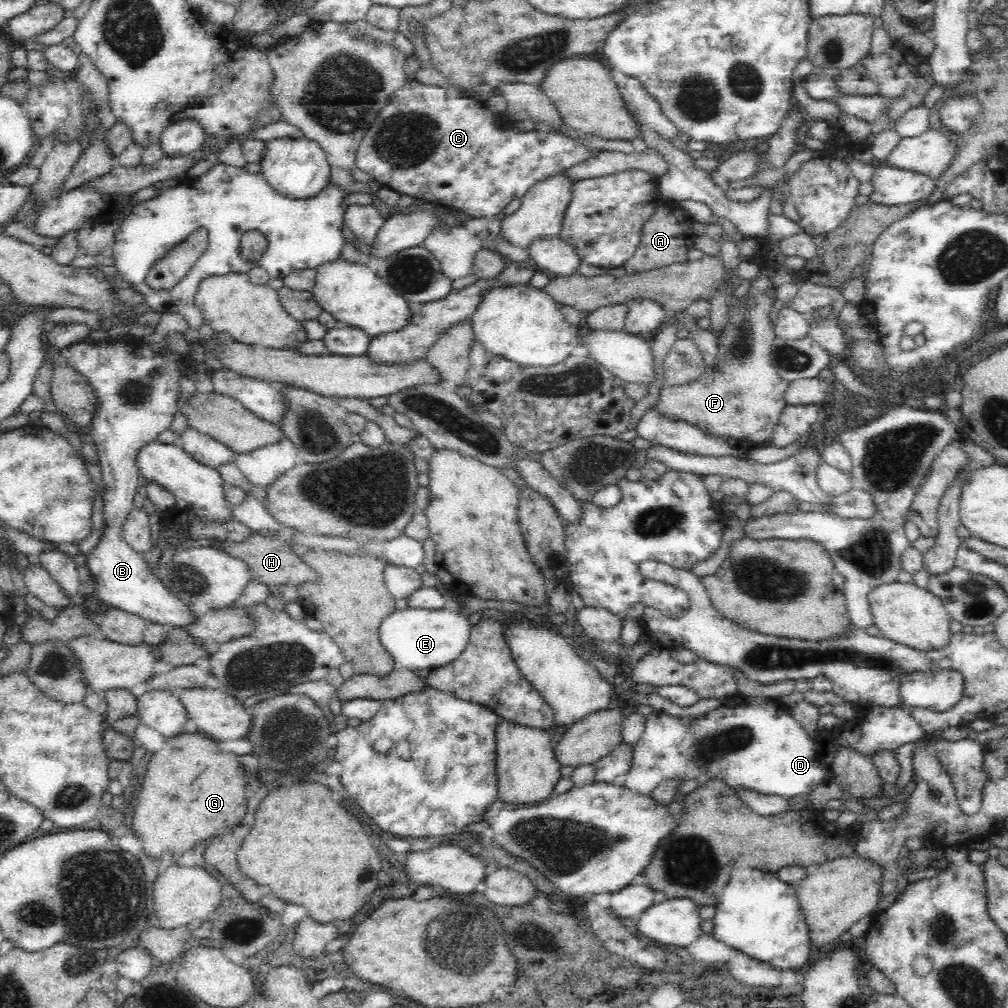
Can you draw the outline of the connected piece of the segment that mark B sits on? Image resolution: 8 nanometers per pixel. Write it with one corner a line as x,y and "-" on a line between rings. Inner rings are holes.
128,334
128,336
122,336
122,338
114,337
111,339
109,337
103,342
87,342
86,339
87,338
84,338
84,340
82,341
74,342
68,347
60,347
59,351
60,355
62,355
62,357
64,358
64,364
66,364
67,367
70,367
74,371
78,372
86,381
88,381
88,385
91,387
92,390
94,390
95,396
97,397
97,406
94,412
94,416
92,416
92,420
90,420
90,434
94,439
95,445
97,446
97,451
99,454
99,467
100,469
102,469
102,477
104,479
104,488
101,494
101,497
103,499
102,510
104,528
102,529
102,533
100,535
98,544
96,544
95,548
91,550
90,553
85,555
82,559
86,568
88,568
88,572
90,572
91,574
90,579
94,581
94,589
97,590
95,596
98,597
101,600
101,602
106,602
110,604
110,606
121,609
122,611
136,614
142,619
146,619
148,622
171,627
186,626
186,624
192,624
192,622
194,622
194,620
196,620
197,618
194,616
194,612
190,609
191,606
188,606
186,603
184,603
182,599
170,593
170,591
168,591
168,588
162,585
162,581
158,579
156,573
152,572
152,569
150,569
150,565
148,565
148,563
144,561
143,554
134,551
134,549
130,547
130,545
126,542
126,539
123,537
123,524
125,523
126,517
130,514
130,511
133,509
132,503
137,493
136,488
138,488
139,469
138,466
135,464
134,456
136,456
136,452
138,452
138,450
140,450
142,446
145,446
145,444
148,444
149,442
156,441
158,435
161,432
164,432
165,430
168,430
170,428
170,424
173,418
176,414
179,413
180,410
180,382
182,377
185,376
188,378
188,376
191,374
191,372
189,372
189,365
192,365
193,362
189,361
193,361
193,359
189,355
179,357
170,350
163,353
155,352
155,350
152,347
147,346
143,342
140,336
135,337
131,334

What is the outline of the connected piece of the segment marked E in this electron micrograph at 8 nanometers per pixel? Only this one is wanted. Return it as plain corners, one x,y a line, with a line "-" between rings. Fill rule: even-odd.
407,607
384,618
378,628
378,634
382,646
392,655
394,671
429,671
456,660
466,648
470,630
468,619
452,608
435,610

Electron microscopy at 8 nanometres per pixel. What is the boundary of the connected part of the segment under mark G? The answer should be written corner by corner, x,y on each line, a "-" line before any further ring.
182,730
178,735
165,739
161,748
150,755
149,765
137,796
138,804
136,804
136,808
134,808
132,828
139,837
139,840
142,840
144,848
146,848
146,854
152,856
152,858
162,856
162,850
170,850
172,854
182,854
182,852
192,851
196,844
200,844
200,842
204,842
204,840
209,840
216,836
218,830
228,828
228,826
234,826
234,824
240,824
244,818
244,814
247,812
247,801
244,799
244,792
246,792
244,770
242,770
238,758
236,758
233,753
221,752
212,737
204,734
198,735
198,733
189,733
189,731

